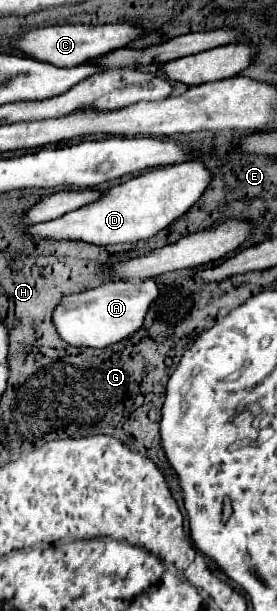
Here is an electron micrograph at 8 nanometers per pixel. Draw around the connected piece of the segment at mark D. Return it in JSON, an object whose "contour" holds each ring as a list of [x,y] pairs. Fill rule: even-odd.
{"contour":[[[201,161],[169,165],[155,171],[147,171],[127,183],[115,185],[93,205],[79,207],[61,215],[53,221],[31,225],[27,229],[29,239],[37,241],[87,241],[95,245],[115,245],[115,243],[135,243],[145,241],[165,229],[169,223],[179,219],[209,187],[211,171]]]}

